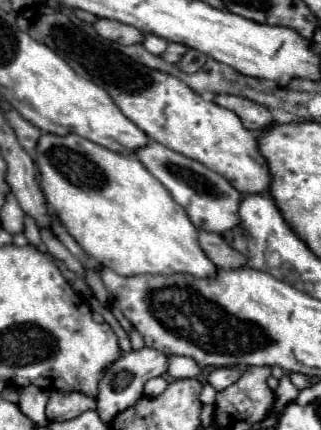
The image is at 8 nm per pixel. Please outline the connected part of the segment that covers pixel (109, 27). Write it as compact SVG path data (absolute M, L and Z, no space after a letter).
M97 19L97 23L93 27L103 39L109 39L109 41L115 41L121 45L143 43L143 39L145 39L145 35L139 29L119 23L119 21L111 21L111 19Z

